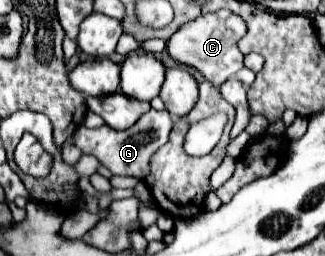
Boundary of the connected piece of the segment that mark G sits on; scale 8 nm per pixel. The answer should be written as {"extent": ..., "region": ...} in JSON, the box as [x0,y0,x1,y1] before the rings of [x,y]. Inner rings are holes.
{"extent":[75,109,173,179],"region":[[[151,109],[127,131],[115,131],[107,125],[99,127],[99,129],[87,129],[81,125],[75,131],[75,145],[83,153],[97,157],[101,161],[101,165],[107,167],[113,175],[129,175],[129,177],[143,179],[149,173],[149,159],[161,145],[167,143],[171,127],[173,127],[173,121],[171,121],[171,115],[167,109],[163,109],[163,111]]]}

